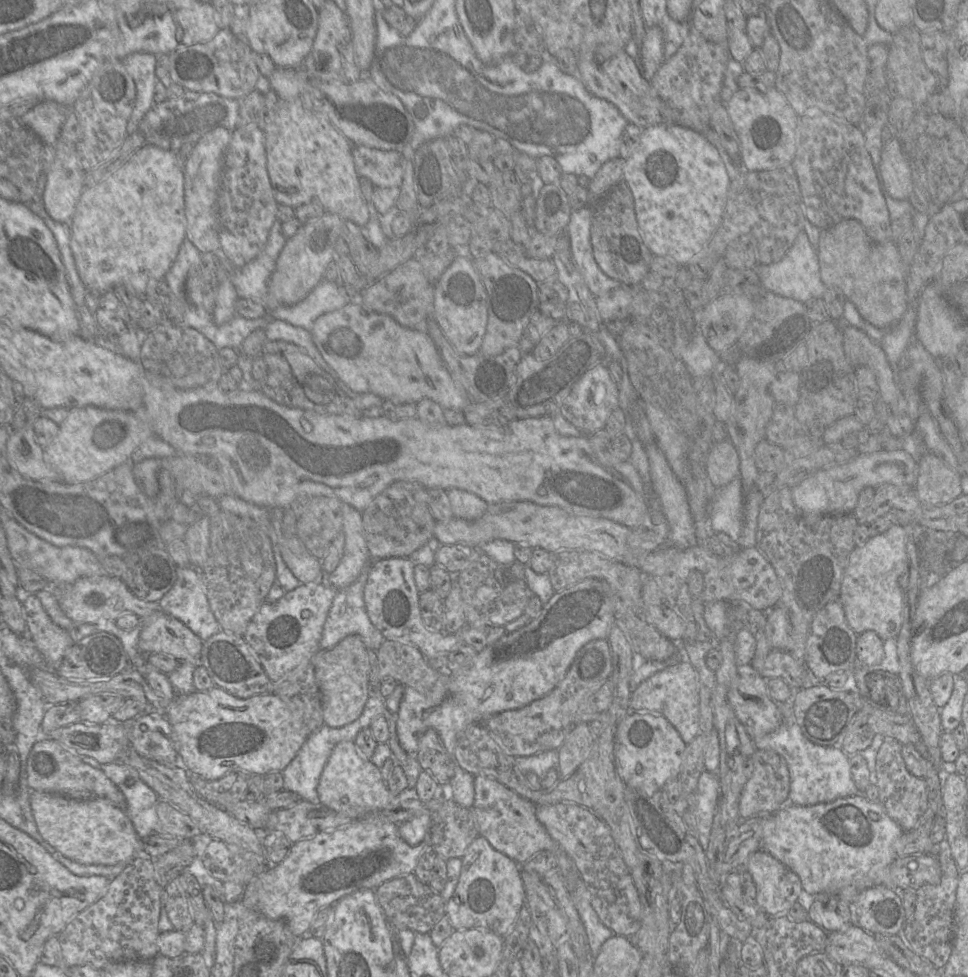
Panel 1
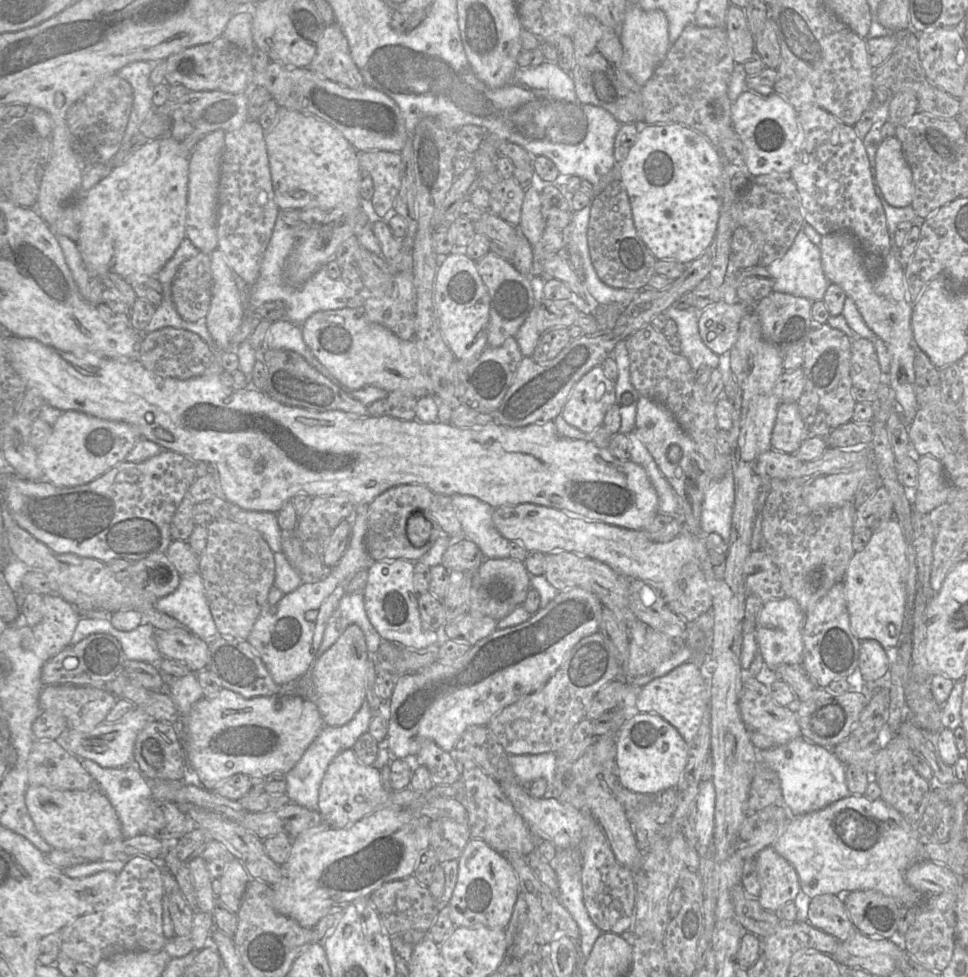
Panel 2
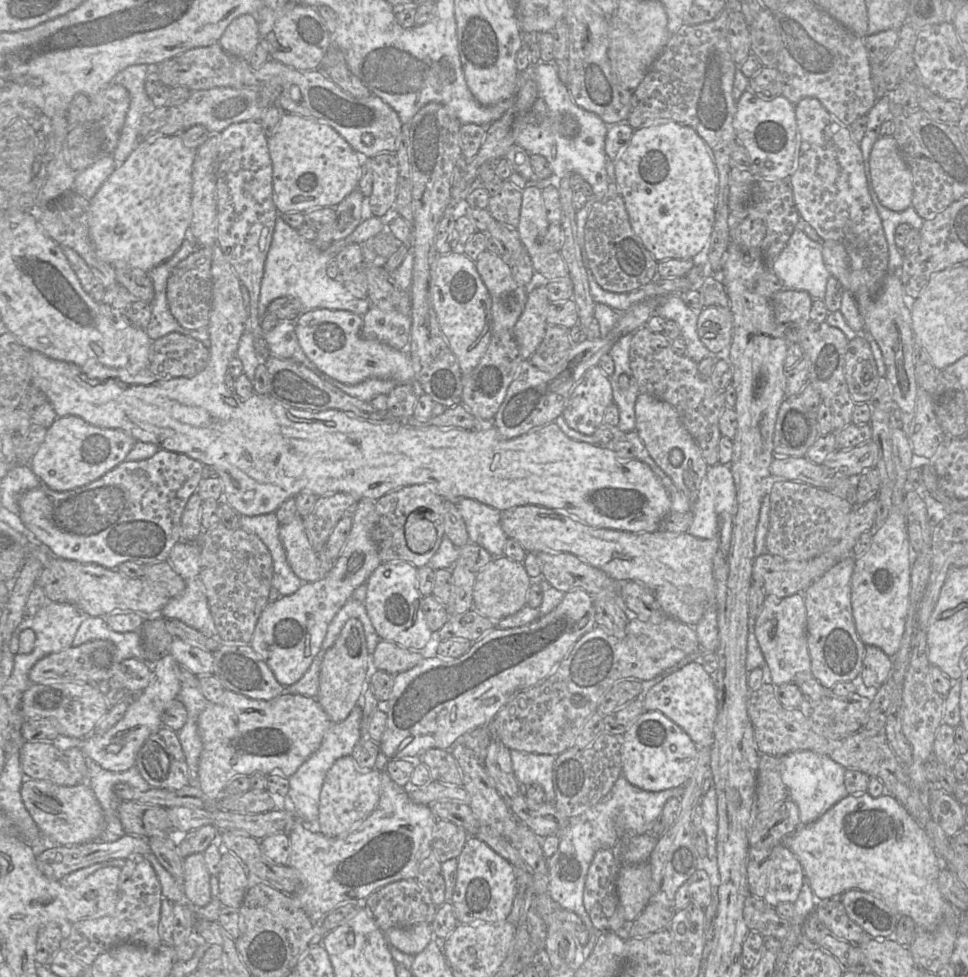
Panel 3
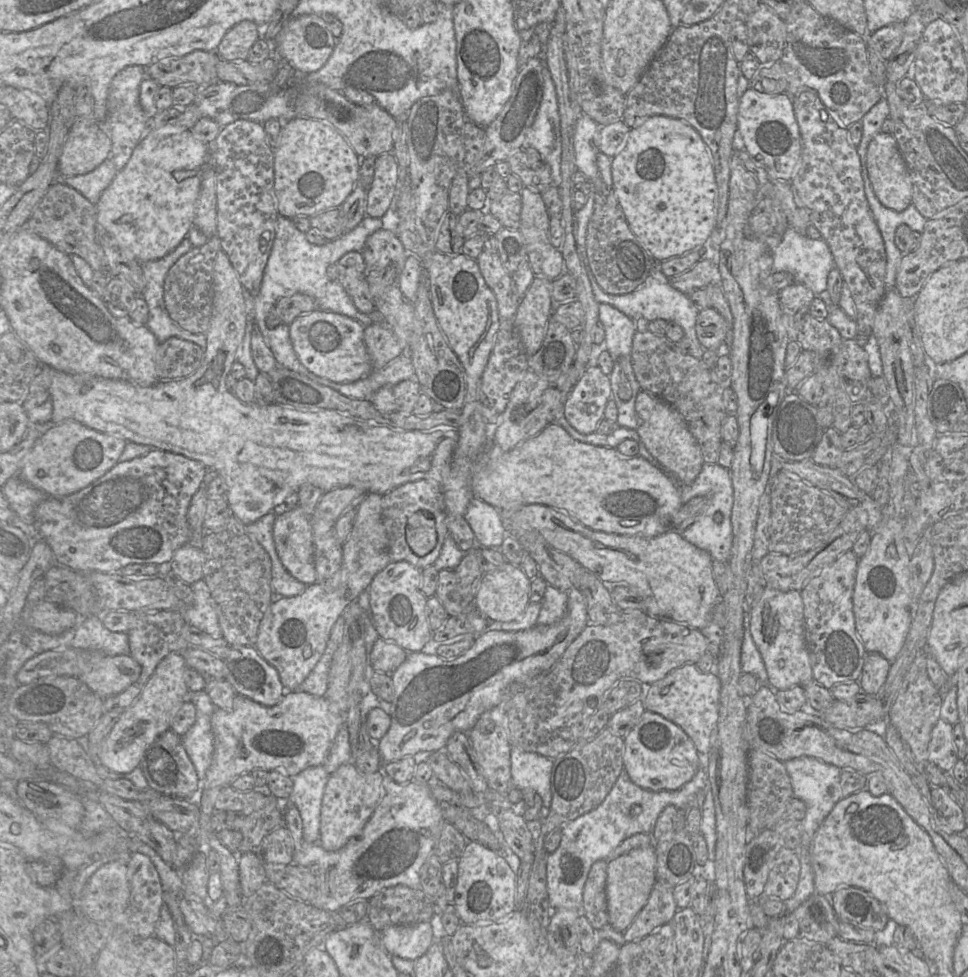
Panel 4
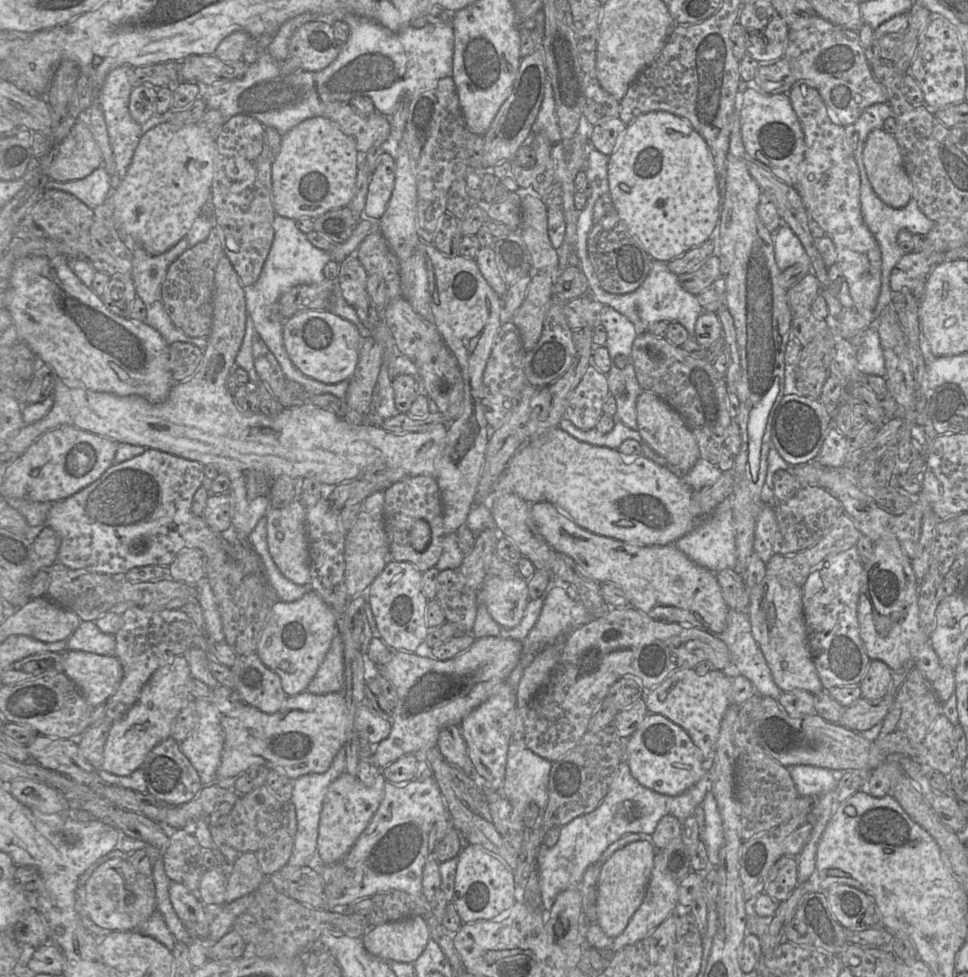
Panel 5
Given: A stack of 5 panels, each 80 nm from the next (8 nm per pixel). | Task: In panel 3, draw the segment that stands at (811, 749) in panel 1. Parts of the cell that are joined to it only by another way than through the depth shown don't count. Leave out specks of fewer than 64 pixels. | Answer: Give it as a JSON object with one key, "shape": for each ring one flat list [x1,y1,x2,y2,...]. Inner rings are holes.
{"shape":[[799,750,779,757,782,781,787,787,788,798,799,808,800,826,817,820,833,805,848,795,844,785,842,767,831,758,809,750]]}

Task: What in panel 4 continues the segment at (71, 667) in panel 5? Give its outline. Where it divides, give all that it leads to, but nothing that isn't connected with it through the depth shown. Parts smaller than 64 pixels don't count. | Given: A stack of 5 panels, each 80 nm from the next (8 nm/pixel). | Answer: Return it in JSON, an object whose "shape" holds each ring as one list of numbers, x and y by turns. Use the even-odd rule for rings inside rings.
{"shape":[[106,655,91,670,82,672,78,679,105,699,124,691,139,679,140,674,140,664,130,655]]}

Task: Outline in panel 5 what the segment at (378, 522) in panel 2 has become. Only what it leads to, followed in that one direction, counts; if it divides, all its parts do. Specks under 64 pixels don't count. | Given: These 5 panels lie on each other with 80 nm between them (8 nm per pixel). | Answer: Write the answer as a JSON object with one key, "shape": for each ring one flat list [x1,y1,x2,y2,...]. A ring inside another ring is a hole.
{"shape":[[419,475,393,483,384,490,384,523,393,561,410,562,421,573,436,566,442,554,445,536,443,524,443,503,438,483,433,476],[423,519,431,527,431,541,422,551,416,551,409,539,409,533,416,520]]}

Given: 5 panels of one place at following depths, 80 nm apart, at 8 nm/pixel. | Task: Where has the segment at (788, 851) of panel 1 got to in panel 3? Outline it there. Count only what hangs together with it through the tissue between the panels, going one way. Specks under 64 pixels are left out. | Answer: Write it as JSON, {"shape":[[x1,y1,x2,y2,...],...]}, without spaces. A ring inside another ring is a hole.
{"shape":[[867,792,847,795,817,820,800,826,783,843,800,862,817,901,839,898,849,890,861,890,879,897,899,915,910,916,919,930,932,931,942,921,947,902,938,885,942,862,925,831,887,793,877,798]]}

